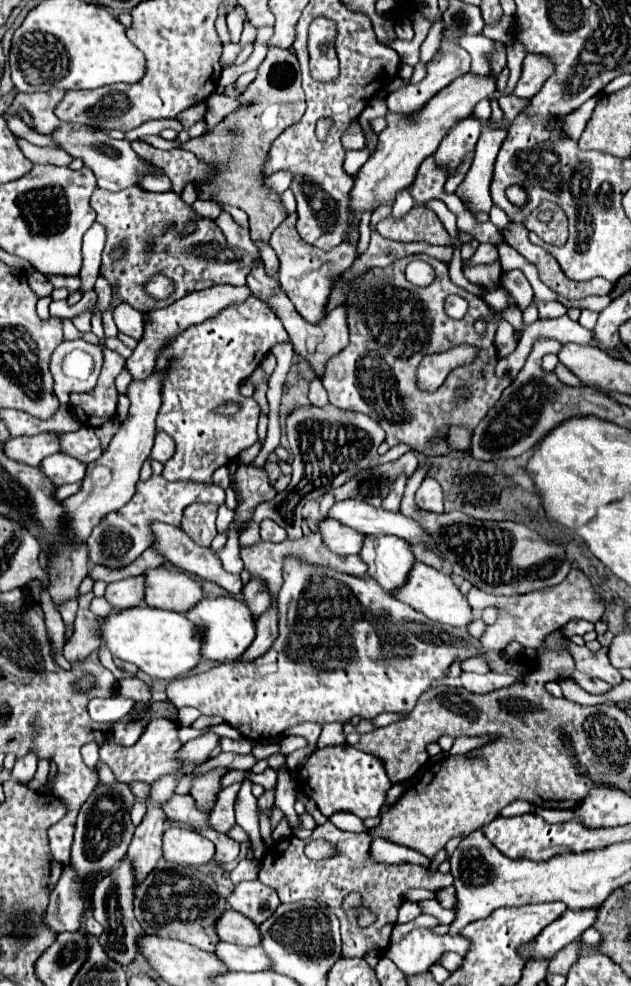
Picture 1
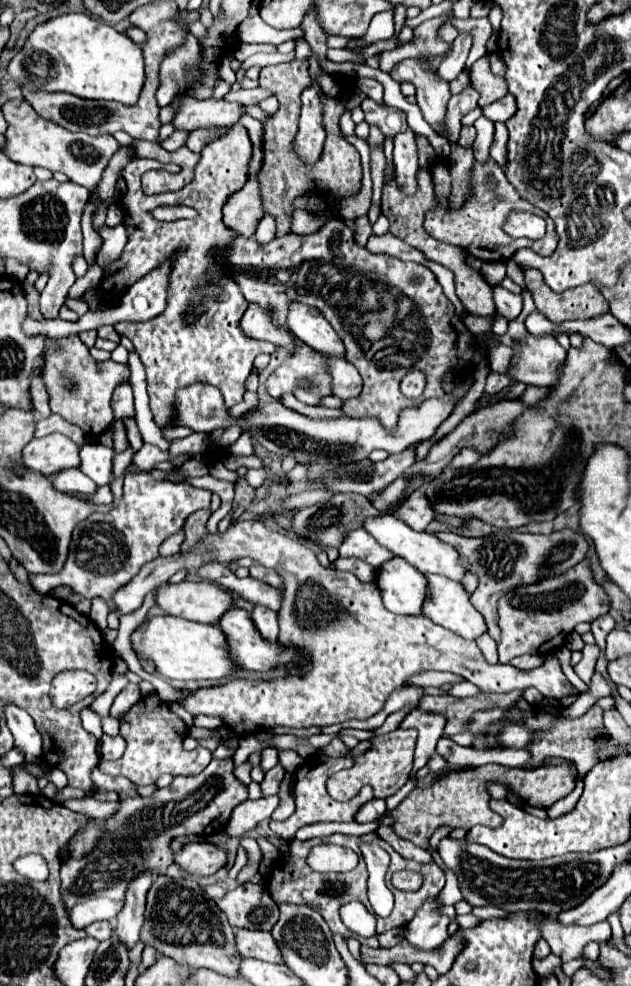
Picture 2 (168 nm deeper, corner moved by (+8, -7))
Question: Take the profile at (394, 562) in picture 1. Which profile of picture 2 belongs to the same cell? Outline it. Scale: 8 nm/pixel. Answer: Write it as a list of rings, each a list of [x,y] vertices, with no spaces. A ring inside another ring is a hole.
[[[393,558],[379,568],[377,586],[387,610],[401,616],[421,616],[427,598],[427,578],[403,558]]]

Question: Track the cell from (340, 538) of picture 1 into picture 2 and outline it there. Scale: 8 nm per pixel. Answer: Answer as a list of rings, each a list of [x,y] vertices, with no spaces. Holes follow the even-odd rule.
[[[363,528],[349,532],[345,542],[339,546],[339,554],[361,558],[375,568],[379,568],[383,562],[389,562],[395,556],[395,554],[391,554],[391,550],[385,550],[385,546],[375,542],[375,538],[371,534],[367,534],[367,530],[363,530]]]

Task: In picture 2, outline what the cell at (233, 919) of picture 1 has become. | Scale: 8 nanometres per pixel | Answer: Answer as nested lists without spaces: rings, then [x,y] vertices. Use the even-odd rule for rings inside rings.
[[[237,930],[237,950],[243,958],[257,958],[273,964],[285,964],[279,954],[279,946],[275,946],[275,938],[269,932],[261,930]]]

